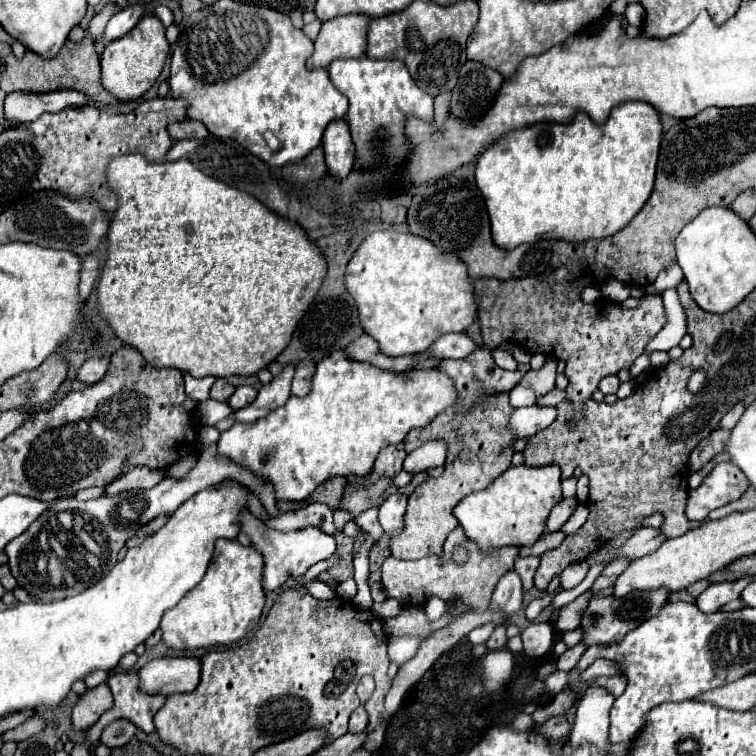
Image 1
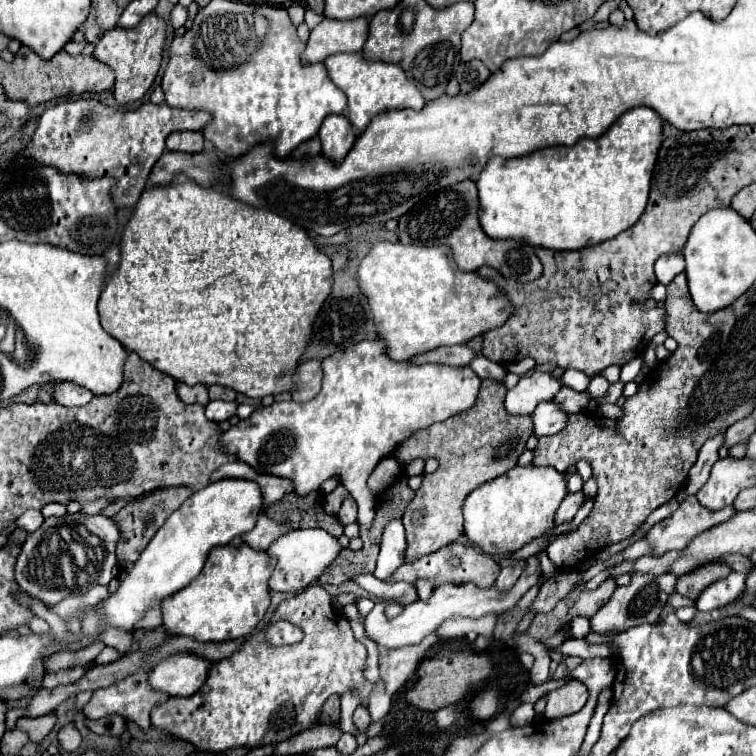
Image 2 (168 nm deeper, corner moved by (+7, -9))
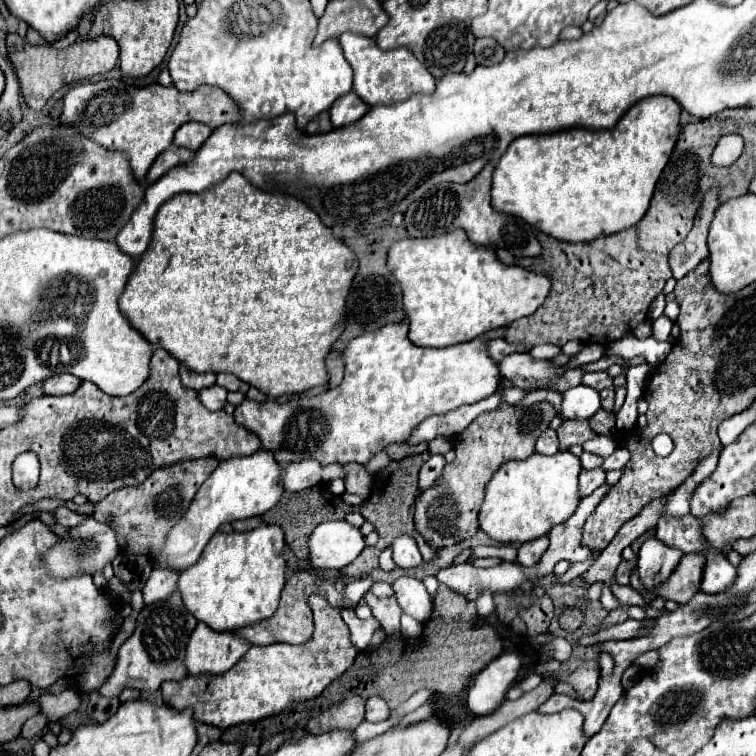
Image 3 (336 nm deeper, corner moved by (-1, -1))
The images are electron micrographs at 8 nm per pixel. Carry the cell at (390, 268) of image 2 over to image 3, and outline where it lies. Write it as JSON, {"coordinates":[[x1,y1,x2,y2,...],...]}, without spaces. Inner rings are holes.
{"coordinates":[[464,230,394,242,388,250,388,268,404,292,410,340,416,346,430,348,462,344,488,330,530,316,542,306,552,290,552,282,546,274,502,264,494,248,470,244]]}

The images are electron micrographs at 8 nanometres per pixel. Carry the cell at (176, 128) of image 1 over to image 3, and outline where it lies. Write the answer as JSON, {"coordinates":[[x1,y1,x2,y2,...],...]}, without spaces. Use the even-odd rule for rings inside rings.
{"coordinates":[[186,122,180,130,176,130,172,144,188,148,188,150,198,150,210,134,212,134,210,126,200,124,200,122,190,122,190,124]]}

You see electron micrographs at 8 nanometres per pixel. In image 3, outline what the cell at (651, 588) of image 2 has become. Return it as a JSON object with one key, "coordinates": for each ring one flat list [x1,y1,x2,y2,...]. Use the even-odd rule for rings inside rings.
{"coordinates":[[656,536,648,538,638,552,638,574,648,592,654,592,674,572,682,558,682,550,670,548]]}

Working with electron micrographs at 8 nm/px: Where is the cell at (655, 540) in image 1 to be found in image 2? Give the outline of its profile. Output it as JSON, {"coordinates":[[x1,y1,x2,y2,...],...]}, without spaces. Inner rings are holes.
{"coordinates":[[694,496,686,498,680,508,666,520,654,524,644,540,650,544,652,556,662,556,668,550,682,550,696,534,710,530,712,526,726,522,734,516,734,508,722,508,718,512,704,510]]}

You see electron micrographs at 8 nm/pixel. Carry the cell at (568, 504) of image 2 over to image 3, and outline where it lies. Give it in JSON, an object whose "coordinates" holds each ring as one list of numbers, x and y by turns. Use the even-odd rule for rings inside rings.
{"coordinates":[[592,468,592,470,582,470,580,472,580,494,588,496,592,490,602,486,606,482,606,472,602,468]]}

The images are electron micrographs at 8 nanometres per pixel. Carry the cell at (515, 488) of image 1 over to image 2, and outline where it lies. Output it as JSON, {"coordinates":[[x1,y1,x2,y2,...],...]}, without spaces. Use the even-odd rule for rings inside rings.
{"coordinates":[[514,466,506,474,476,488,464,500,464,534,486,554,510,554,554,528,554,514,566,496,566,476,554,468]]}

